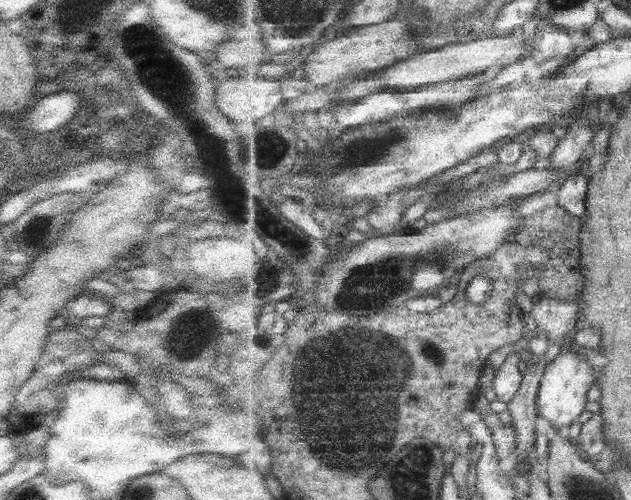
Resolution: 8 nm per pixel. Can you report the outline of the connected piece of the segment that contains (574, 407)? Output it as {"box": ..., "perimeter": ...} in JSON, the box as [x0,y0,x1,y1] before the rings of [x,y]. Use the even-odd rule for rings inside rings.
{"box":[538,350,598,432],"perimeter":[[[572,350],[563,352],[549,364],[542,381],[540,394],[538,395],[538,407],[541,418],[546,418],[550,421],[556,431],[560,430],[565,432],[571,423],[574,423],[574,421],[586,411],[586,405],[588,405],[589,401],[588,396],[590,396],[592,387],[596,386],[596,381],[598,381],[596,369],[595,371],[594,369],[595,367],[590,362],[583,360],[580,354],[575,353]]]}

